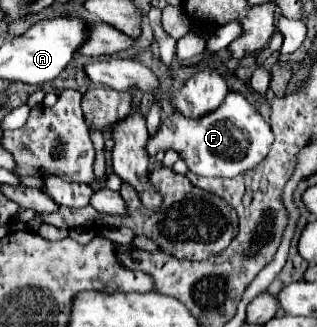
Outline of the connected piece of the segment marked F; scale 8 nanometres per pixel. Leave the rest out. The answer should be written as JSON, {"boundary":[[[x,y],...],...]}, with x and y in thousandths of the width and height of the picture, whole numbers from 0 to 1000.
{"boundary":[[[719,281],[700,324],[688,336],[631,355],[593,361],[574,343],[549,336],[524,367],[511,367],[492,410],[467,416],[461,465],[473,480],[492,477],[505,459],[549,459],[587,489],[593,514],[625,538],[694,538],[738,544],[808,514],[852,465],[864,434],[864,404],[820,336],[789,318],[757,281]]]}

